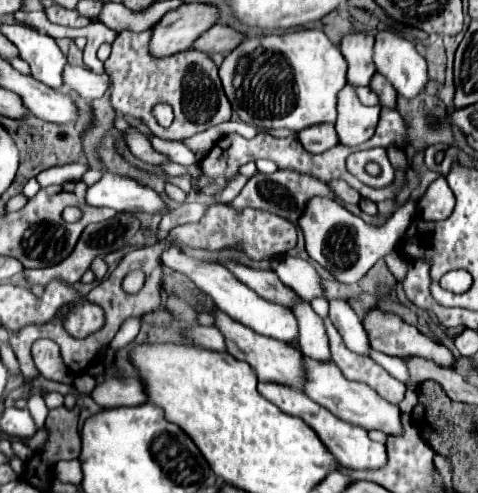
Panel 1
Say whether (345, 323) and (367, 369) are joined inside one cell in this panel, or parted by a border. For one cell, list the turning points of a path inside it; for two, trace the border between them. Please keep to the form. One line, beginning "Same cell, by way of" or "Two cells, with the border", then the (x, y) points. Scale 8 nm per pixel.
Two cells, with the border (328, 317), (332, 325), (340, 333), (348, 349), (360, 355), (369, 356)

